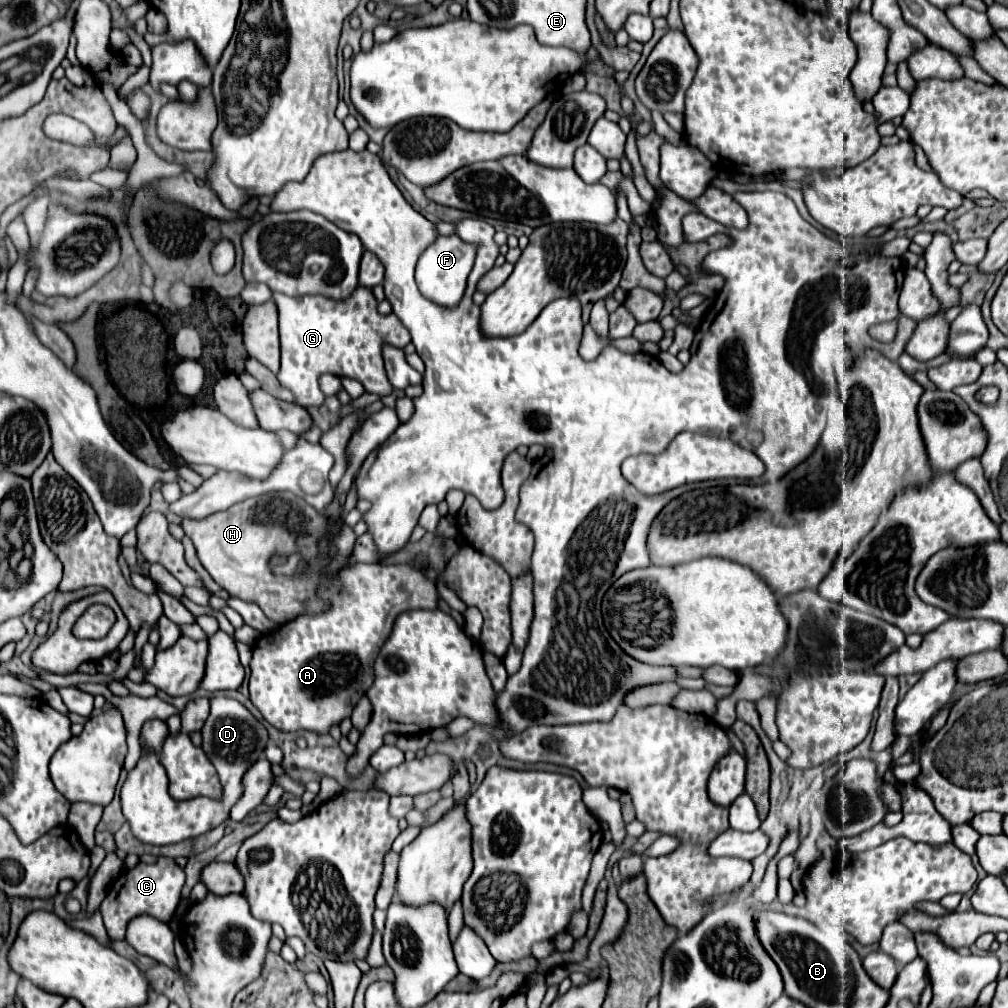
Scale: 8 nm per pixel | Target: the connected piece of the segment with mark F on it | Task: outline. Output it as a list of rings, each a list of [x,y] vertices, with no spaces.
[[[439,236],[421,256],[417,262],[415,270],[415,280],[425,298],[431,302],[437,302],[439,306],[445,308],[455,308],[459,306],[465,286],[467,286],[467,276],[473,268],[475,260],[475,246],[463,242],[459,236]]]

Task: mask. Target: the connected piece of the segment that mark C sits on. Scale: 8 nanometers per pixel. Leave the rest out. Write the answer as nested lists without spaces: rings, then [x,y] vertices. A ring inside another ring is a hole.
[[[159,856],[157,862],[153,864],[139,862],[135,868],[121,872],[115,878],[115,882],[109,886],[107,896],[101,902],[101,914],[109,938],[123,940],[127,932],[127,924],[141,914],[149,914],[157,920],[169,922],[181,902],[183,886],[185,886],[185,872],[175,864],[173,858],[165,858],[165,856]]]

